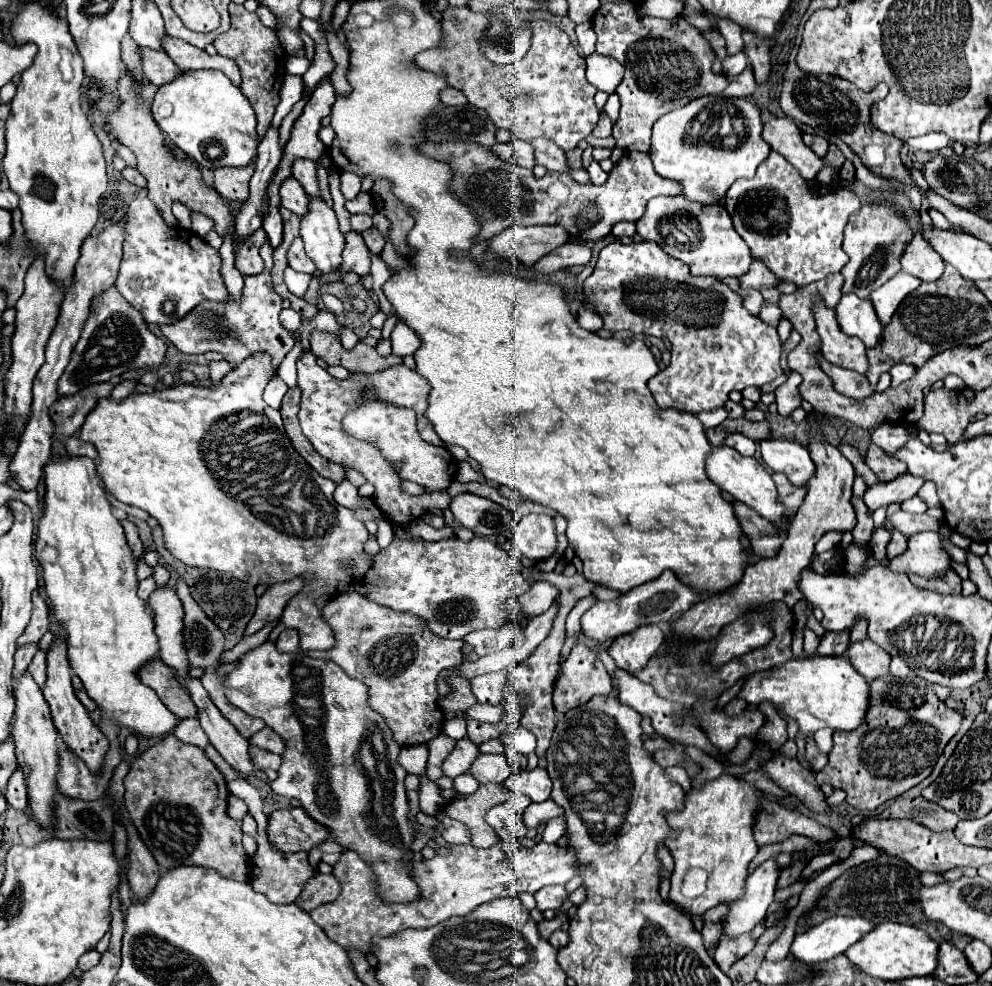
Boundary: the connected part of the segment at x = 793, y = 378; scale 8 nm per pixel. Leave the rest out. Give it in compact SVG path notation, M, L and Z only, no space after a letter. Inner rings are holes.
M790 370L788 380L778 386L776 394L776 404L778 404L778 414L788 418L792 410L796 410L802 404L802 396L798 392L798 384L802 384L802 376L798 376L794 370Z

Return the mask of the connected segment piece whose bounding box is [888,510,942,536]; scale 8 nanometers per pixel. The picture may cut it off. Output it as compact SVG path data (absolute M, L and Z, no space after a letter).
M898 510L894 516L888 518L902 534L910 536L910 534L916 534L916 532L924 532L924 530L934 530L938 532L942 528L942 522L936 520L936 518L930 518L928 514L908 514L908 512L902 512Z

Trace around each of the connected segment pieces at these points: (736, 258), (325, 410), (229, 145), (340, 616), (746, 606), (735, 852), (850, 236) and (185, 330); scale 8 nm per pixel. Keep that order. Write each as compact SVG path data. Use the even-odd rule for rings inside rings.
M658 196L646 206L644 216L636 222L636 232L642 240L654 240L672 258L682 260L690 266L692 276L714 276L718 280L728 276L742 276L748 272L752 262L750 248L738 236L732 220L722 202L718 204L698 204L682 196ZM682 212L688 212L684 218Z
M304 352L304 356L298 358L298 386L302 390L302 404L300 404L298 418L300 418L304 436L312 442L314 450L318 450L320 456L324 456L330 462L338 462L340 466L354 468L376 488L372 500L382 510L388 522L398 526L408 526L434 508L440 508L440 510L448 508L450 504L448 492L430 492L422 496L404 494L402 478L398 476L398 472L394 472L394 464L390 464L390 460L386 460L382 452L374 448L374 444L366 444L366 440L354 440L352 436L346 436L346 432L342 432L342 416L346 416L346 412L360 408L366 400L380 400L380 402L394 404L398 408L414 410L418 416L417 426L422 438L434 446L444 446L444 442L438 438L430 420L424 418L428 382L422 380L418 372L400 364L400 366L382 370L378 374L352 374L346 380L338 380L330 376L328 370L320 368L316 364L316 358L310 352Z
M184 70L170 84L162 84L152 102L152 116L160 130L196 160L202 168L220 168L220 166L246 166L256 156L258 134L256 134L256 116L242 94L242 90L230 84L228 76L218 70ZM256 134L256 140L254 140ZM206 140L218 140L224 154L218 160L200 156L200 146Z
M342 594L342 596L332 598L330 604L322 610L322 614L328 620L328 624L334 628L338 644L336 648L326 650L326 652L304 652L304 654L308 654L310 658L332 660L348 676L362 680L368 686L370 708L374 708L386 720L396 744L412 746L412 736L414 736L416 746L426 744L428 740L434 740L442 732L442 724L444 724L444 714L438 708L438 676L442 670L460 664L460 640L438 638L428 630L428 626L420 618L412 614L392 612L358 594L348 594L348 596Z
M812 410L806 416L806 436L808 436L808 450L810 456L816 464L816 476L808 484L808 494L804 498L804 504L798 508L796 516L792 518L784 542L774 558L760 558L758 562L746 566L744 576L736 586L730 590L712 594L710 598L694 604L690 610L686 610L680 618L674 620L672 632L676 636L686 636L686 638L700 638L706 640L710 636L716 636L726 624L732 624L734 620L742 618L746 612L758 610L762 606L768 606L776 600L786 602L790 608L802 598L800 590L796 588L800 570L806 568L812 558L814 558L814 544L820 540L822 534L828 530L838 530L846 532L856 526L856 512L852 508L852 482L854 482L854 468L850 462L842 456L842 452L832 446L826 436L822 434L822 422L828 416Z
M720 776L718 780L710 780L702 790L690 790L686 794L684 810L672 812L668 816L668 824L672 836L666 840L670 848L676 868L670 876L670 892L668 900L676 906L676 910L686 918L702 918L706 910L718 904L734 904L738 896L742 896L742 888L746 888L748 866L758 852L758 846L752 836L754 812L758 808L756 788L736 780L734 776ZM692 870L704 870L708 874L706 888L702 894L688 898L682 894L682 886Z
M868 204L860 212L850 216L844 228L844 252L848 254L848 264L842 268L844 288L842 294L856 294L870 298L870 294L880 288L886 280L900 270L900 256L912 240L912 228L904 220L904 210L894 204Z
M262 272L258 276L246 276L244 278L244 298L242 302L224 300L224 302L204 302L196 306L190 316L182 318L176 324L160 326L162 334L180 350L186 354L204 354L204 352L220 352L226 356L226 360L236 366L254 352L268 352L272 354L274 364L280 364L284 356L292 350L294 338L292 334L282 328L278 314L282 310L282 298L274 292L274 284L268 272Z

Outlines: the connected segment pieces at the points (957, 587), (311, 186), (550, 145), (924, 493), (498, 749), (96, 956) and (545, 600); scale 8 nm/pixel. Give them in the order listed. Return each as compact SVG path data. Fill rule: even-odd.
M950 570L944 578L932 578L932 580L910 574L910 580L914 586L930 590L930 592L944 592L944 594L960 594L962 592L962 578L954 570Z
M294 160L292 174L302 184L306 194L320 196L320 188L318 188L318 180L316 180L316 162L312 162L312 160Z
M536 138L536 140L532 140L532 144L534 144L534 150L536 150L536 162L542 164L546 170L562 172L562 174L570 172L564 150L560 150L554 142L550 142L546 138Z
M926 480L924 486L918 490L918 498L922 498L928 508L940 506L940 500L938 500L938 494L936 494L936 484L934 482L928 482Z
M494 738L494 740L488 740L484 744L480 744L480 752L484 754L504 754L504 744L500 738Z
M90 950L90 952L86 952L86 954L80 958L78 968L80 968L80 970L90 970L92 966L96 966L96 964L100 962L100 958L102 958L102 954L100 954L100 952Z
M538 582L532 584L530 590L526 594L522 594L520 598L508 600L506 608L516 610L524 616L536 616L542 614L544 610L548 610L552 606L552 602L558 596L558 588L554 588L554 584L546 584L546 582Z

